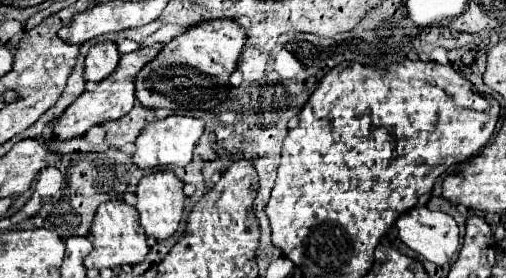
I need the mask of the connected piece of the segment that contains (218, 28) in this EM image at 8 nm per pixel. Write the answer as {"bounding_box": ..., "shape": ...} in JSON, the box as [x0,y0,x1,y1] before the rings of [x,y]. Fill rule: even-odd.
{"bounding_box":[136,20,246,110],"shape":[[[208,20],[166,42],[162,52],[136,76],[136,98],[146,108],[210,110],[222,104],[232,90],[228,78],[238,66],[246,32],[234,20]]]}

